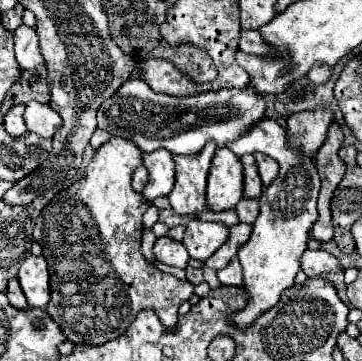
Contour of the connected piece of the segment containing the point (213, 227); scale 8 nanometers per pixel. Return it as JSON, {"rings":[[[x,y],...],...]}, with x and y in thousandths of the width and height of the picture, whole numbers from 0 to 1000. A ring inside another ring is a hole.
{"rings":[[[539,604],[517,620],[506,681],[517,687],[528,715],[566,726],[627,665],[627,654],[633,654],[627,626],[605,615],[561,615]]]}

